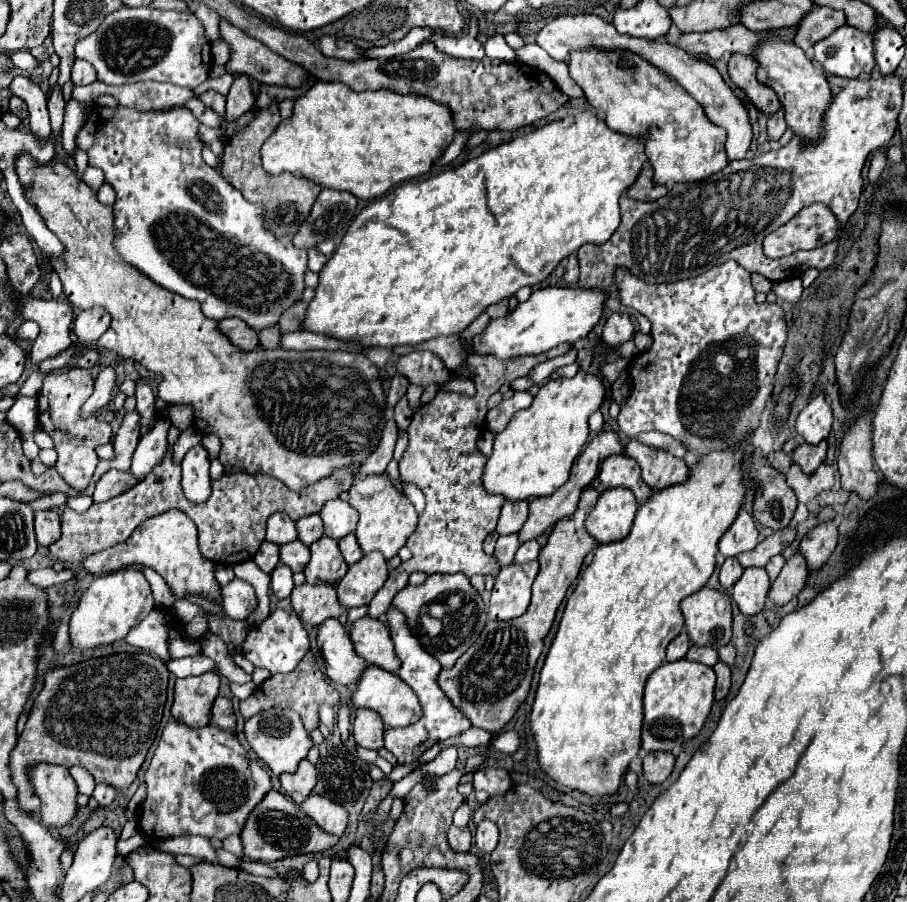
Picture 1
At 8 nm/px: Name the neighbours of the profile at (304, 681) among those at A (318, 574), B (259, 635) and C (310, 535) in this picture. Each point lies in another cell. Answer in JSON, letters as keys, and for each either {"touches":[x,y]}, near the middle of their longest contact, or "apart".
{"A":"apart","B":{"touches":[292,669]},"C":"apart"}

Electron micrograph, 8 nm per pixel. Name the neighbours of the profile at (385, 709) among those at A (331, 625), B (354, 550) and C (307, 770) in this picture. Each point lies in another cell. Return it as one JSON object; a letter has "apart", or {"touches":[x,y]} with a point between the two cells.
{"A":{"touches":[359,676]},"B":"apart","C":"apart"}

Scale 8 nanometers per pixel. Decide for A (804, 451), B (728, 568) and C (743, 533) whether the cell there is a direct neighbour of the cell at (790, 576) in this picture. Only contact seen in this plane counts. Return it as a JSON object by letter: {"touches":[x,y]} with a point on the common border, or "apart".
{"A":"apart","B":"apart","C":"apart"}

